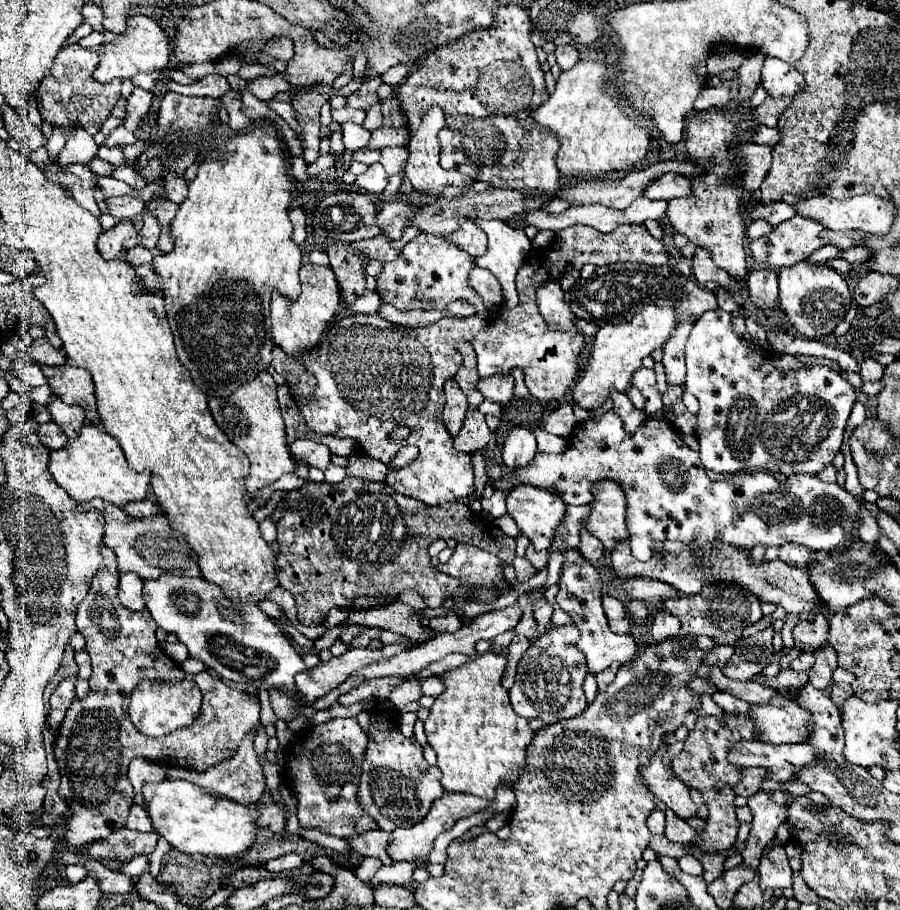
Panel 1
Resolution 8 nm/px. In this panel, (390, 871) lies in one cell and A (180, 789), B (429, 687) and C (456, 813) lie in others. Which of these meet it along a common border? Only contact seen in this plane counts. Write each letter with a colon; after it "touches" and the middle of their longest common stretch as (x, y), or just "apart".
A: apart
B: apart
C: touches (410, 862)

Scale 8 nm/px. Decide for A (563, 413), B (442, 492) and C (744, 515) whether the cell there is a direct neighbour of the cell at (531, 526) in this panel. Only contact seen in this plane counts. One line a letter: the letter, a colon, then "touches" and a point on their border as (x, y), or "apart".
A: apart
B: apart
C: touches (545, 488)

